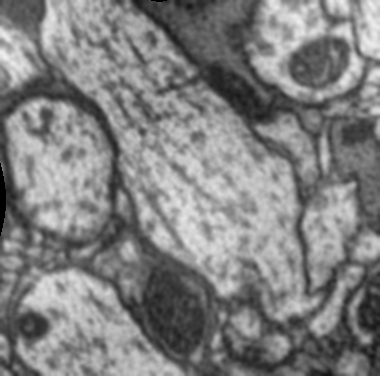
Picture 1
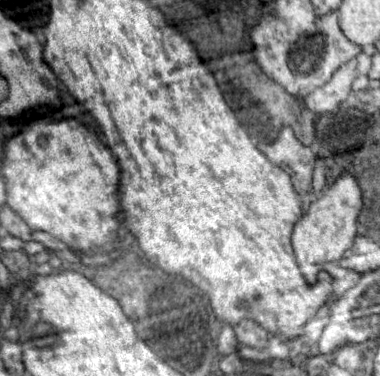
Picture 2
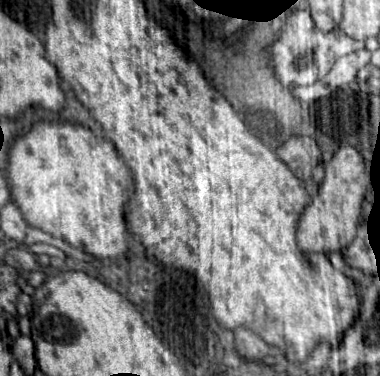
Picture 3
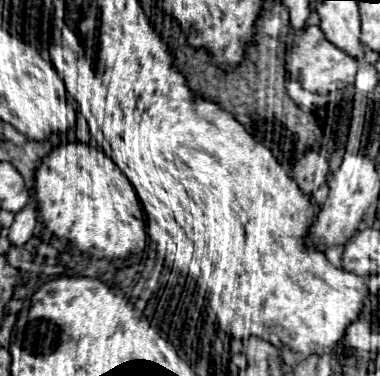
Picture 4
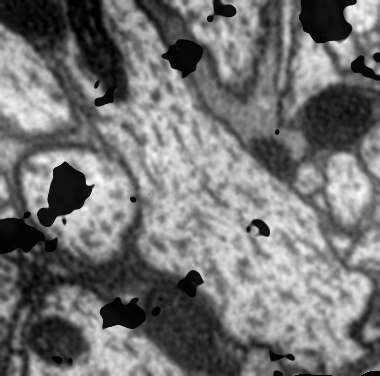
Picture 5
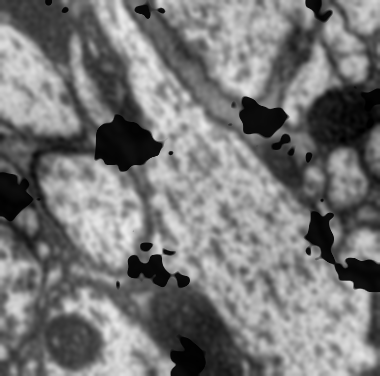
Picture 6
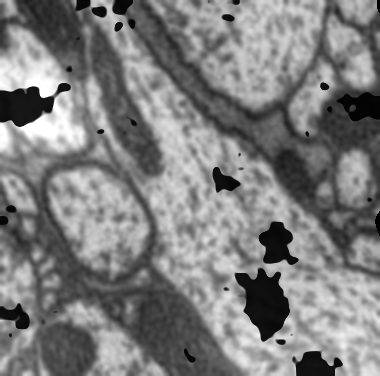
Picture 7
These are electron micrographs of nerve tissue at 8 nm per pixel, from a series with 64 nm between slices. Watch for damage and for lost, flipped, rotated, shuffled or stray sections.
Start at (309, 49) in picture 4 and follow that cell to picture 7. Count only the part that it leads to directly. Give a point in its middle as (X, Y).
(306, 108)

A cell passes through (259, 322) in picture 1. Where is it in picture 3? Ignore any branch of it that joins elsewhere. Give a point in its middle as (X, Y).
(251, 347)

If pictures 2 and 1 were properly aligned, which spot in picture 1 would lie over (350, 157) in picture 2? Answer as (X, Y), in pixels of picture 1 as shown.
(358, 151)

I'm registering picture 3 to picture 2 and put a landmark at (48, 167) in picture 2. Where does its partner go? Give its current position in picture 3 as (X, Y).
(45, 162)

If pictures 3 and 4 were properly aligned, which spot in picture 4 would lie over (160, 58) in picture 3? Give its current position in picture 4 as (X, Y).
(155, 58)

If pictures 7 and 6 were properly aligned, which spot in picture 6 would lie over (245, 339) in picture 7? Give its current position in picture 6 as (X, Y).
(253, 333)

